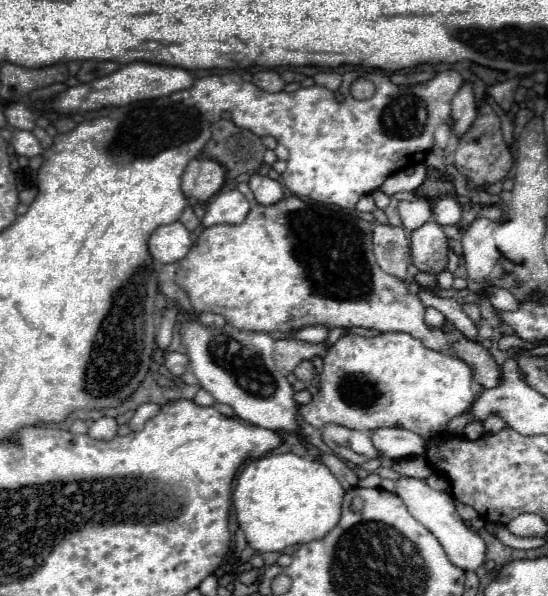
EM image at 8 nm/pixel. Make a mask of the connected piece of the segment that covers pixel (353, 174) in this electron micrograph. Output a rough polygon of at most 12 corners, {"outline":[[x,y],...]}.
{"outline":[[456,70],[342,102],[270,94],[236,72],[170,98],[290,150],[292,194],[354,208],[424,162]]}

